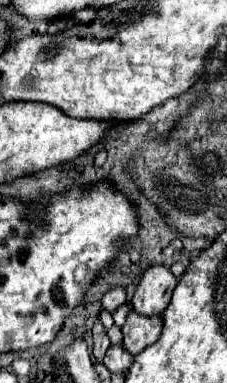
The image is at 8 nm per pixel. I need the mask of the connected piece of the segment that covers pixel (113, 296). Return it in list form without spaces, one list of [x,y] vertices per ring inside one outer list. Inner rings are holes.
[[[114,288],[114,290],[106,292],[106,296],[102,298],[102,306],[104,306],[104,310],[110,312],[110,314],[112,314],[114,310],[118,310],[124,302],[126,302],[126,290],[124,290],[124,288]]]

